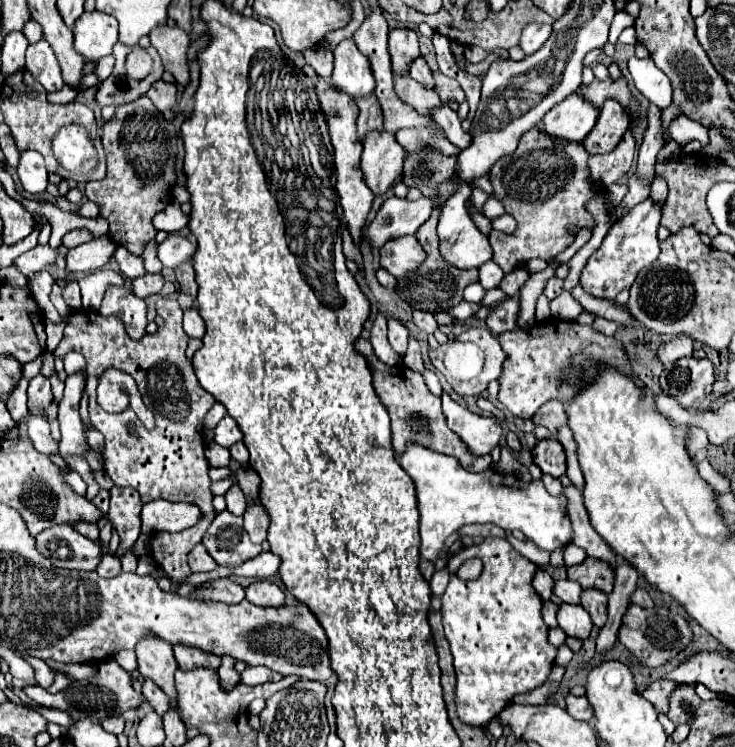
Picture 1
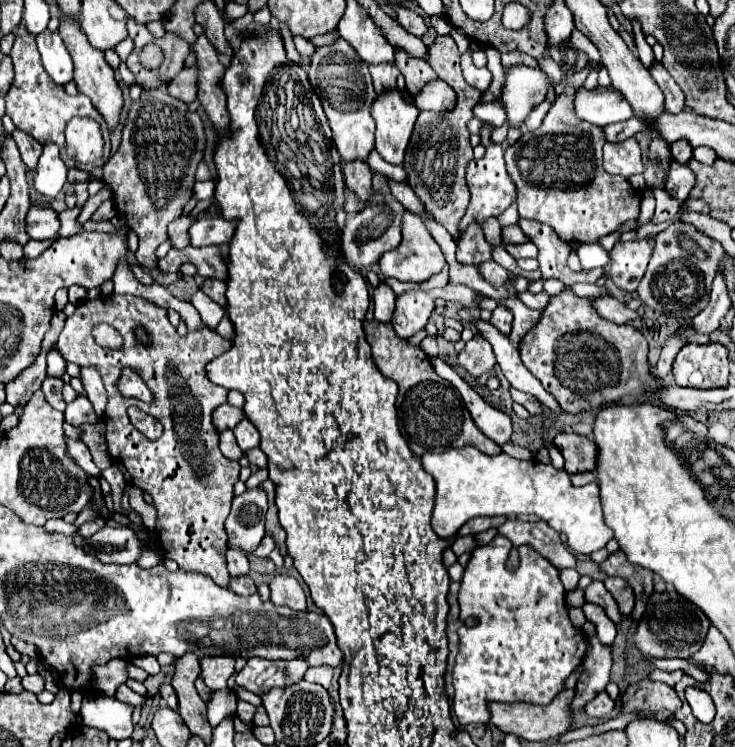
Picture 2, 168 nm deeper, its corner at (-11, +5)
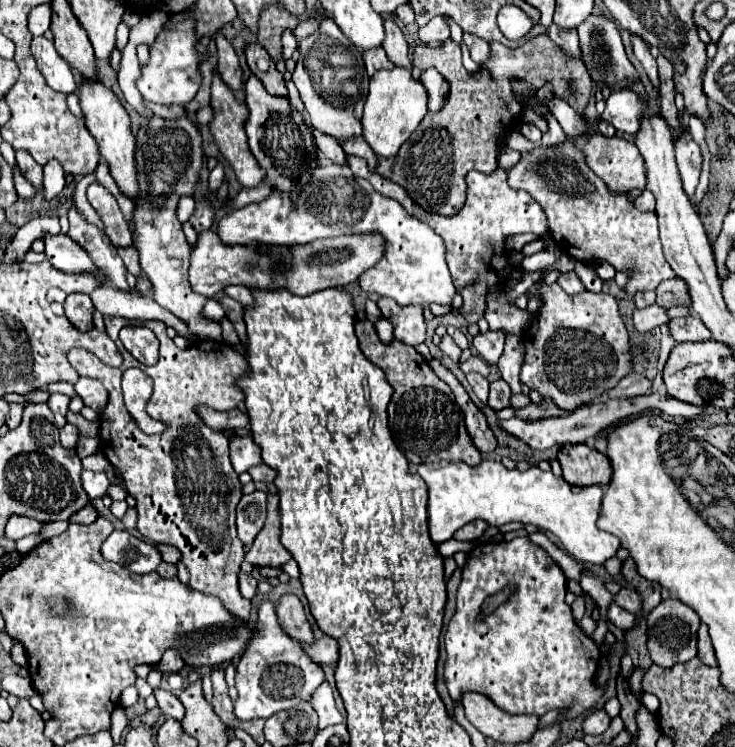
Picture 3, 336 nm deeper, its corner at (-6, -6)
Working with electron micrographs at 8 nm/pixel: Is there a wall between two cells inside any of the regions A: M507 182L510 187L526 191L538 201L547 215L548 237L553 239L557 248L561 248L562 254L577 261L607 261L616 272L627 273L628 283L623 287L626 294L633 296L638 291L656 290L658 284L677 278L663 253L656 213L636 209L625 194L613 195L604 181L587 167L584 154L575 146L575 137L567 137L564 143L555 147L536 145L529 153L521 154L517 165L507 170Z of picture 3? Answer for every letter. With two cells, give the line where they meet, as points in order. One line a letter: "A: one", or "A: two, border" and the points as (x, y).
A: one

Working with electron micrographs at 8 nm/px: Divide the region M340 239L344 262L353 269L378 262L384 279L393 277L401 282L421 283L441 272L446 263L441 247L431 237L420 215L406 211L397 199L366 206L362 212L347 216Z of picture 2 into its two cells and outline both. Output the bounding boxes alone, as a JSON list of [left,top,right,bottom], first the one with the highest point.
[[342,199,406,269],[379,212,445,282]]

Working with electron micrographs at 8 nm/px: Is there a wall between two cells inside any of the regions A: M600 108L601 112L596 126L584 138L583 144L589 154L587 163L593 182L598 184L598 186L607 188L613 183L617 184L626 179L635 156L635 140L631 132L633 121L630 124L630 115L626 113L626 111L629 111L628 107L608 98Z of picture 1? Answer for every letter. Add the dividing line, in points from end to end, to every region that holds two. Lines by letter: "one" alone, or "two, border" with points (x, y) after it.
A: two, border (630, 130), (623, 135), (613, 149), (589, 156)

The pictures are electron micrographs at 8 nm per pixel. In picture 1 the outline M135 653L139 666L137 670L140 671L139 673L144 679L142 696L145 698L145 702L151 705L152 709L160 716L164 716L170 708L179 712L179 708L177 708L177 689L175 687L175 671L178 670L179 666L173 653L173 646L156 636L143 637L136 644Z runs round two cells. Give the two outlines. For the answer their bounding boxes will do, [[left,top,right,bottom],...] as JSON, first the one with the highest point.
[[135,636,179,712],[142,678,171,716]]

